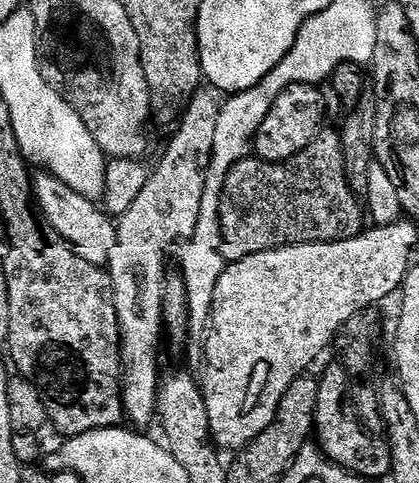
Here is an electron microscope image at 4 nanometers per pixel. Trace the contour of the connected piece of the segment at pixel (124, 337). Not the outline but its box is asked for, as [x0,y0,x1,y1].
[107,87,223,427]

